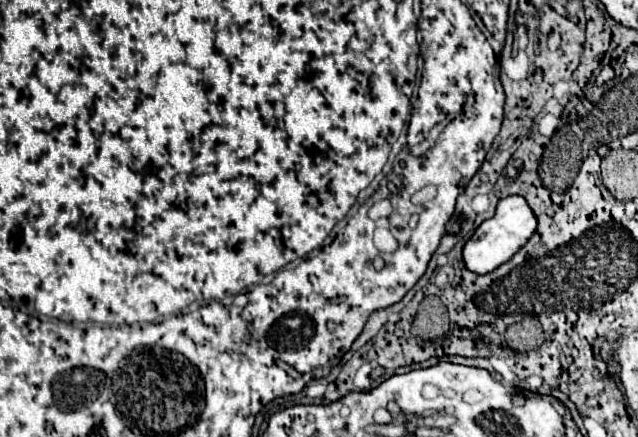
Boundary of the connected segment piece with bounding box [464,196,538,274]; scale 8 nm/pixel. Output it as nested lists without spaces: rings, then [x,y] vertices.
[[[506,196],[506,198],[502,198],[498,202],[496,214],[490,220],[482,222],[476,228],[474,236],[466,242],[466,246],[464,246],[466,268],[476,272],[476,274],[492,272],[500,264],[508,262],[530,240],[530,236],[536,232],[536,226],[538,226],[538,220],[536,220],[532,208],[528,206],[528,202],[522,196]]]

